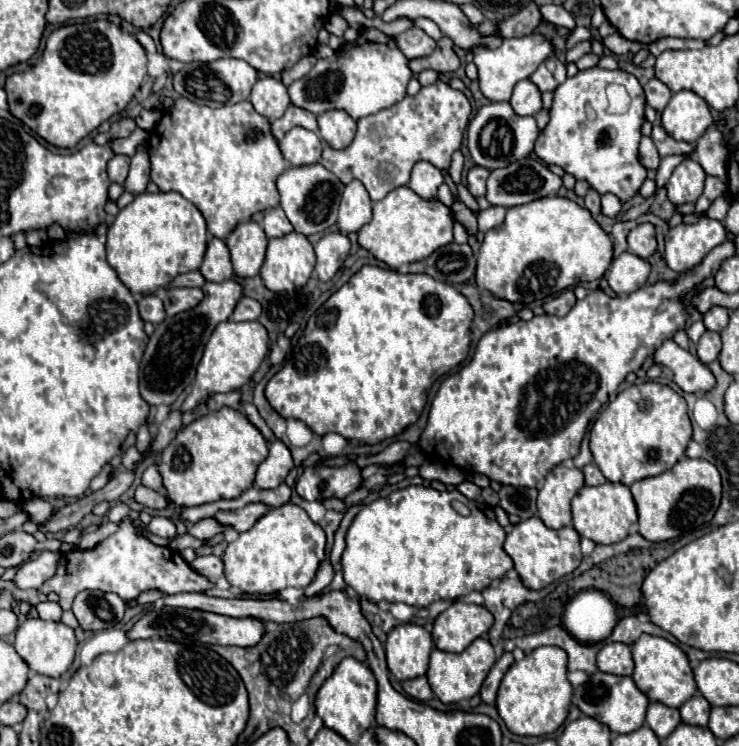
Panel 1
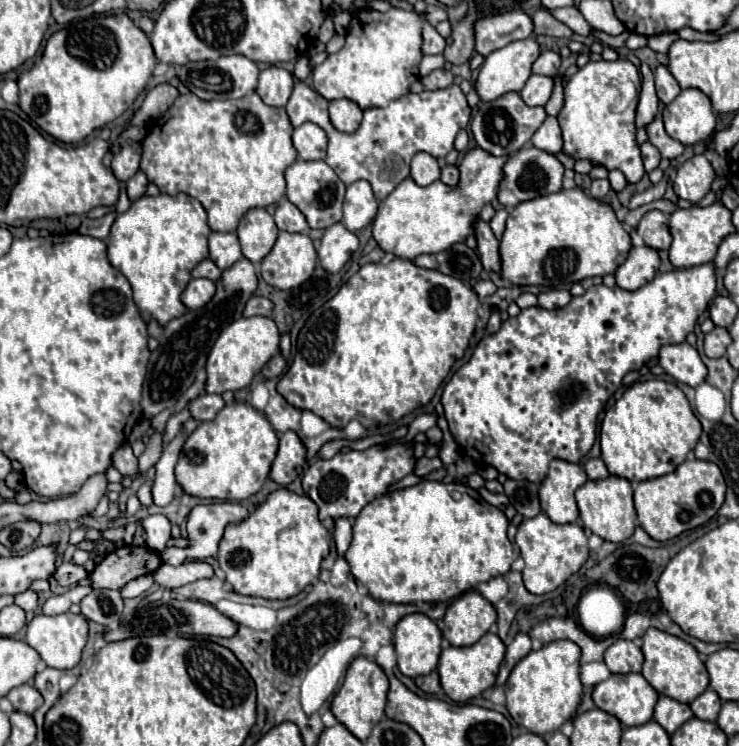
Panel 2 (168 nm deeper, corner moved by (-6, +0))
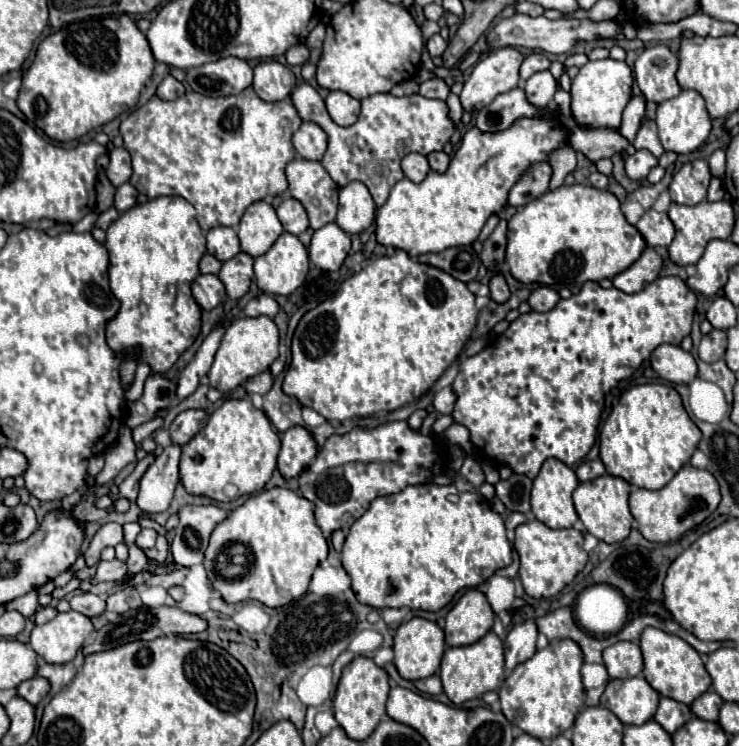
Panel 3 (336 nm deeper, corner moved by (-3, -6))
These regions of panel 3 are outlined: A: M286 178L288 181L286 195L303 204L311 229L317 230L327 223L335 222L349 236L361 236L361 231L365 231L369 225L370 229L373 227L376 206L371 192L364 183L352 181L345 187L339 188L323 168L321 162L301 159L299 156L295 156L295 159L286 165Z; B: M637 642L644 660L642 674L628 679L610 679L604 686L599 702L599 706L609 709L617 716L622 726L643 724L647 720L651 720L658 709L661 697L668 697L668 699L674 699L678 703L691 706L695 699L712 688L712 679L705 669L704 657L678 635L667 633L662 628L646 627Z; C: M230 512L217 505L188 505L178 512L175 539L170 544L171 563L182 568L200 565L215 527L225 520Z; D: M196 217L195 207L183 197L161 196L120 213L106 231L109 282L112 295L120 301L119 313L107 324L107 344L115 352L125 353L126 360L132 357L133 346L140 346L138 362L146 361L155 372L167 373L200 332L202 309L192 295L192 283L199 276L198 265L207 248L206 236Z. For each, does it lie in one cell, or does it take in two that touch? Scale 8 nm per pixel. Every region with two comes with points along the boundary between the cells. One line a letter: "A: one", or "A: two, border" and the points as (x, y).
A: two, border (340, 188), (337, 205), (334, 221)
B: two, border (642, 674), (645, 680), (661, 696)
C: one
D: one

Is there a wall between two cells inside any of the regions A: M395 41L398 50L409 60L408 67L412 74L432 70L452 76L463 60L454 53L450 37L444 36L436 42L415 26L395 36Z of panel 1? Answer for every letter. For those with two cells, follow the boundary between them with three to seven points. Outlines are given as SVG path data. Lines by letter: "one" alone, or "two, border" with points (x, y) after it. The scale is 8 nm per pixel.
A: two, border (437, 42), (430, 54), (409, 60)

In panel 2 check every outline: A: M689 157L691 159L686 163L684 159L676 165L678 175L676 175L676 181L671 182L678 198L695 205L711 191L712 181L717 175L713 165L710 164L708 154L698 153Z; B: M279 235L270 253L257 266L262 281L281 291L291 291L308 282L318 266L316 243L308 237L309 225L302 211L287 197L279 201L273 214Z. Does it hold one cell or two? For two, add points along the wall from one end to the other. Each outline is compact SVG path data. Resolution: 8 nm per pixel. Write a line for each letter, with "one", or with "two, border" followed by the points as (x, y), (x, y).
A: one
B: two, border (279, 232), (286, 230), (289, 232), (307, 233)

